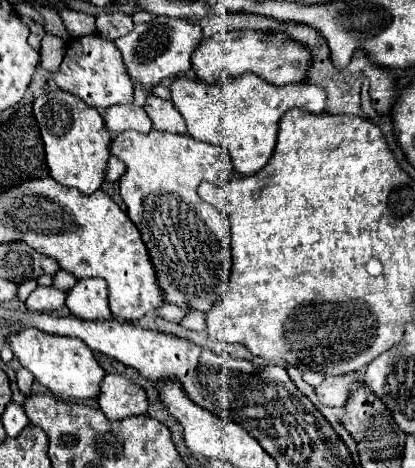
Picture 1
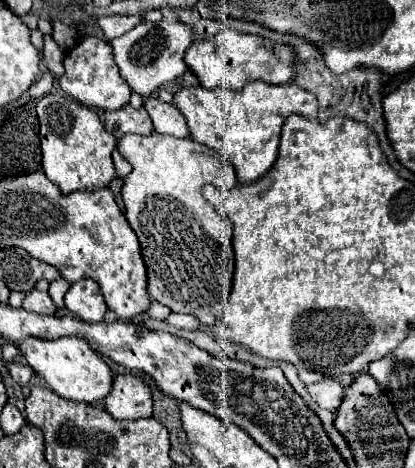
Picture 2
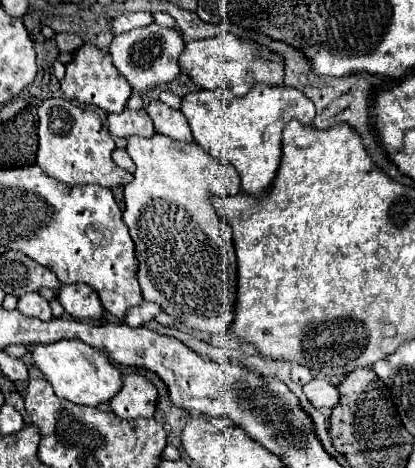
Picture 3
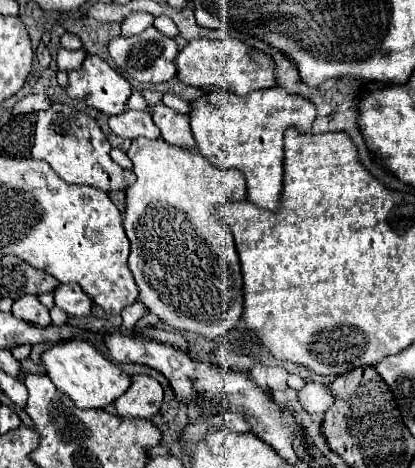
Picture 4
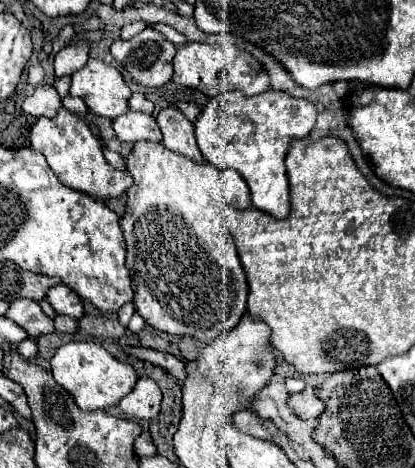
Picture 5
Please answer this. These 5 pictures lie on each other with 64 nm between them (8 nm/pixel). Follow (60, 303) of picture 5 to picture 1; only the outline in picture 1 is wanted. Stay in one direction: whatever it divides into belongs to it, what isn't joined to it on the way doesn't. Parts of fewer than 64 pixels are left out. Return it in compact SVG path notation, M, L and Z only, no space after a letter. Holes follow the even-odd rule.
M100 278L78 280L66 296L68 310L82 320L108 320L112 312L108 308L106 284Z

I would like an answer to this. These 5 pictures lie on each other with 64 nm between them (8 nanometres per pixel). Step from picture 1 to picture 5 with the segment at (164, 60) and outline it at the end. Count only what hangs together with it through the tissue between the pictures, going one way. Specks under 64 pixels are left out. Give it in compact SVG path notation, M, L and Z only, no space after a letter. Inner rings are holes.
M150 26L132 40L116 40L112 54L142 86L158 88L172 78L176 46Z

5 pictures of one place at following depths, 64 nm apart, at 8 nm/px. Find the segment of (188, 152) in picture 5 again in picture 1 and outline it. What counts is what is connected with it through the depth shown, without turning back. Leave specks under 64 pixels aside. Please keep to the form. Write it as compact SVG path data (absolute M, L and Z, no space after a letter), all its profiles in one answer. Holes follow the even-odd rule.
M150 94L146 98L144 110L154 124L154 130L172 132L172 134L186 134L184 118L180 116L180 112L168 100L162 100L162 98Z

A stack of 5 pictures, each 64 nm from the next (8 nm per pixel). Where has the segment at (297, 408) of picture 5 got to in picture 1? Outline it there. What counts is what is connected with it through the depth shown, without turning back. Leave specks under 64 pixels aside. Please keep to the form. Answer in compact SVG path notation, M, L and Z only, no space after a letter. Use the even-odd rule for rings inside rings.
M360 374L328 376L320 386L314 388L314 392L324 406L344 406L350 392L354 392L360 384Z

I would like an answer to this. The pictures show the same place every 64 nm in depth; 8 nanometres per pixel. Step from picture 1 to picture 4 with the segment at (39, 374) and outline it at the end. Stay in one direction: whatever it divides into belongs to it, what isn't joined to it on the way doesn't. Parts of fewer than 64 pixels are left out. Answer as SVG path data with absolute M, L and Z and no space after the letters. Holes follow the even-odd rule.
M66 340L62 344L52 346L42 354L42 362L56 388L68 394L82 410L104 408L116 402L130 388L130 376L86 340Z

